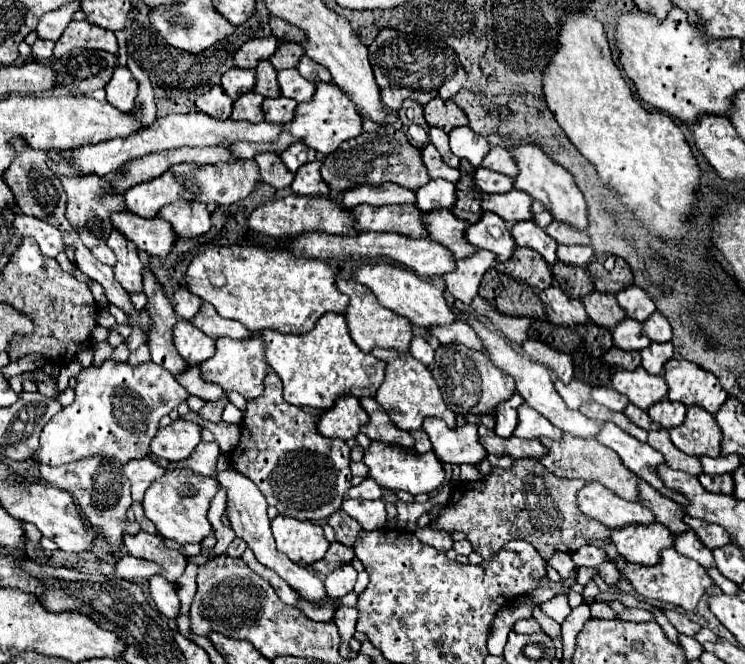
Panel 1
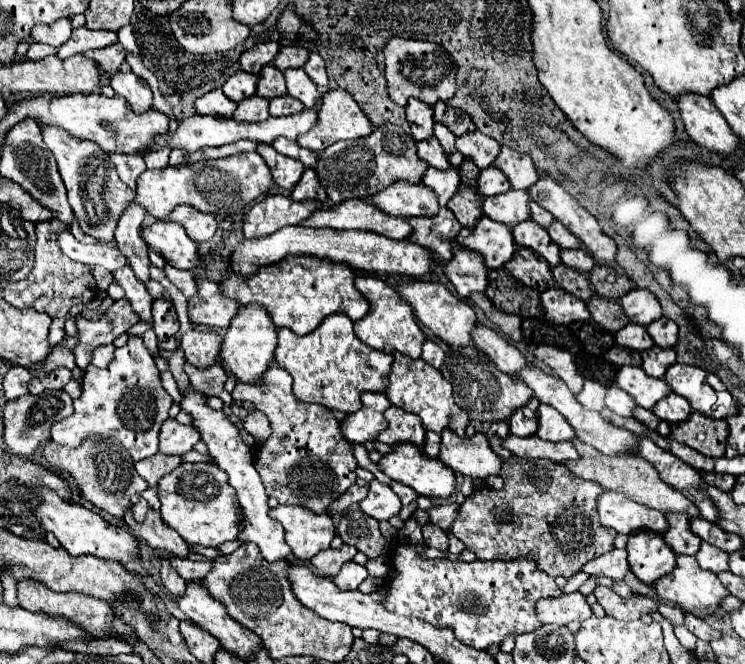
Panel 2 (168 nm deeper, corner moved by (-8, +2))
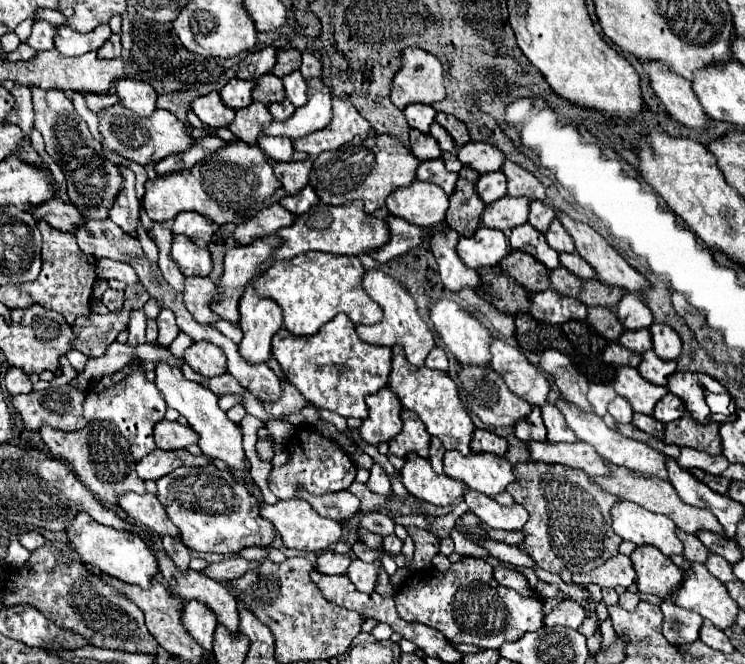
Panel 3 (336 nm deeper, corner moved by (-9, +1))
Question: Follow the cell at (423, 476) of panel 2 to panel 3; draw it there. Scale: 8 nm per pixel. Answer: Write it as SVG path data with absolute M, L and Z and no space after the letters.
M414 452L406 456L400 476L412 496L436 506L450 506L468 490L464 482L448 478L446 474L436 474L430 462Z

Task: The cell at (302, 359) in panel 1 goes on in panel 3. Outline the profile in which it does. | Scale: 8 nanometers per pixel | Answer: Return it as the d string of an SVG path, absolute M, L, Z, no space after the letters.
M346 314L332 318L314 336L294 336L284 328L278 330L272 338L272 356L278 360L286 380L290 380L308 402L344 418L354 416L362 420L368 414L364 398L388 384L392 360L390 348L362 342Z

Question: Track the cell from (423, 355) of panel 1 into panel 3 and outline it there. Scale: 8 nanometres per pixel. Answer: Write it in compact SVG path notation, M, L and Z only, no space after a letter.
M434 346L434 348L430 350L430 354L426 356L426 366L428 366L428 368L434 368L434 370L446 372L446 370L448 370L448 358L446 358L446 352L444 352L442 348Z

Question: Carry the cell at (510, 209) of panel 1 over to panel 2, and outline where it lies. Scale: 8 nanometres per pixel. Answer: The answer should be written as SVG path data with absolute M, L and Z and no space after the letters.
M507 191L501 195L487 197L483 203L483 213L507 227L515 227L529 219L529 193L527 191Z

